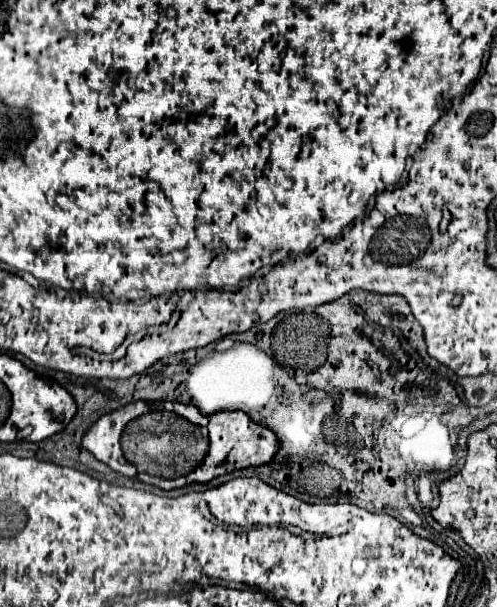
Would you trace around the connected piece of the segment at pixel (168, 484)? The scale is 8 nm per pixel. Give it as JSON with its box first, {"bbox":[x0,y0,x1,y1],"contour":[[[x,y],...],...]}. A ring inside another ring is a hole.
{"bbox":[157,474,188,491],"contour":[[[188,474],[176,479],[163,479],[157,477],[157,487],[168,491],[187,486],[187,484],[188,484]]]}

